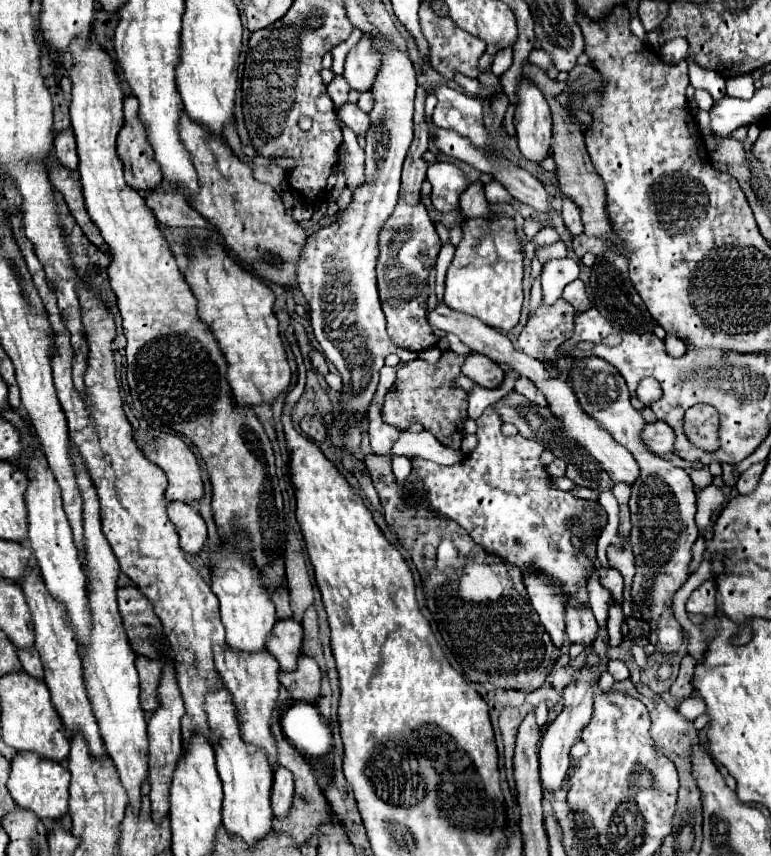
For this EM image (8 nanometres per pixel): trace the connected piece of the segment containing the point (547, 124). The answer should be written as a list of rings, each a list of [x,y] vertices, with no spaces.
[[[528,79],[520,81],[516,93],[518,105],[514,125],[520,153],[534,163],[542,163],[552,147],[552,115],[548,101]]]

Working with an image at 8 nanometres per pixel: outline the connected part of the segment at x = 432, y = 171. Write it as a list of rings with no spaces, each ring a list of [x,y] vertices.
[[[432,163],[428,167],[428,181],[432,183],[432,203],[436,211],[448,213],[456,209],[460,193],[466,189],[466,177],[454,163]]]

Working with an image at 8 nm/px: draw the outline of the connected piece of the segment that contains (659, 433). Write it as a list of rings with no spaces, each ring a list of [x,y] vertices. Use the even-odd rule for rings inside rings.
[[[664,421],[646,423],[646,429],[644,433],[640,433],[640,437],[644,437],[644,445],[648,445],[652,453],[672,453],[676,439],[674,431]]]

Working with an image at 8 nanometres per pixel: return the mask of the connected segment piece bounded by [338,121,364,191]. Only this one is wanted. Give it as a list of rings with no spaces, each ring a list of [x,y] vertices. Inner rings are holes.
[[[338,121],[338,125],[342,129],[342,135],[344,135],[344,143],[342,145],[346,149],[346,157],[342,159],[340,167],[346,173],[348,189],[356,191],[358,185],[364,181],[364,149],[358,145],[356,135],[342,121]]]

